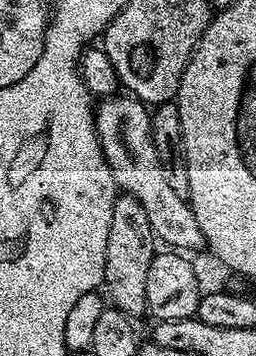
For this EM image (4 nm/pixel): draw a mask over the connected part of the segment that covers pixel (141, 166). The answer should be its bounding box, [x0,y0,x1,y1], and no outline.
[95,93,207,253]

